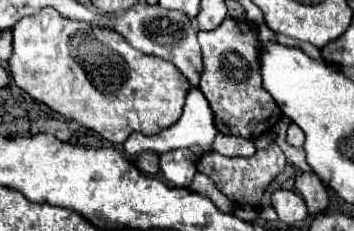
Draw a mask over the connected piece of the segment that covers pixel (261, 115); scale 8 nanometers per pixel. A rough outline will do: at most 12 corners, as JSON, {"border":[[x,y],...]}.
{"border":[[257,26],[199,32],[221,134],[257,138],[281,110],[261,86]]}

